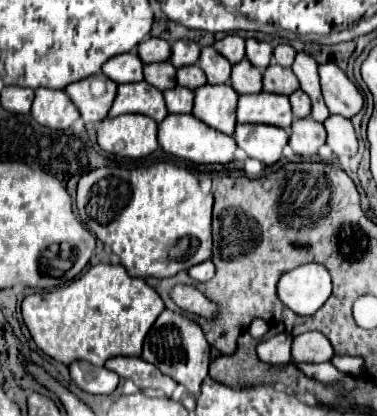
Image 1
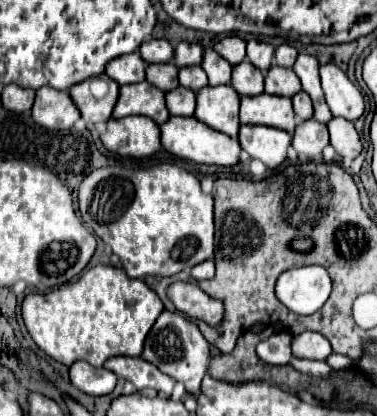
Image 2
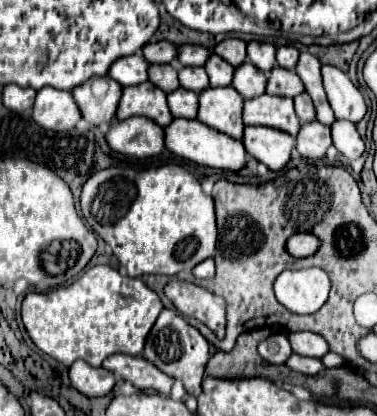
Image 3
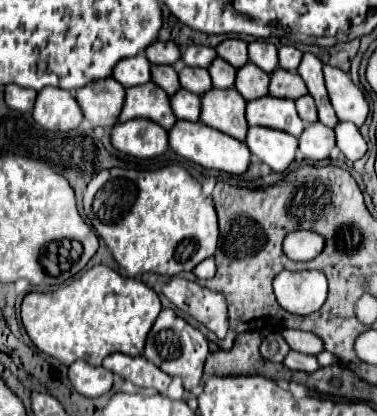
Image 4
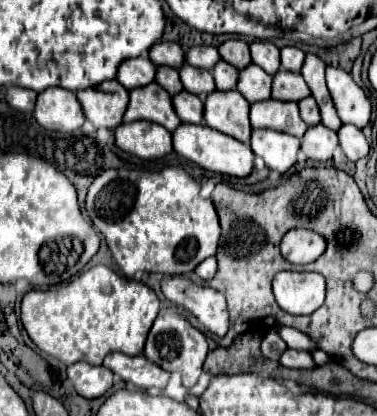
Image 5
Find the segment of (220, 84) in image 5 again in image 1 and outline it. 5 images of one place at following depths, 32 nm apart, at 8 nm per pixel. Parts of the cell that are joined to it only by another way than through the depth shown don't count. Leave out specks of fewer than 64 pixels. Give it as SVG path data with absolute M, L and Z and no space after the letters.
M212 46L202 48L198 66L206 72L208 84L226 84L230 80L232 64L228 64L228 60L224 60Z

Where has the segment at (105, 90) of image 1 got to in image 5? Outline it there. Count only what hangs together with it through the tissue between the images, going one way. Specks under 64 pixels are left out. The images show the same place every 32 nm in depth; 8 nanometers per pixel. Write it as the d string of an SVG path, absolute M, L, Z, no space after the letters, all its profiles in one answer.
M110 80L96 88L86 88L78 92L78 100L84 108L86 118L96 128L118 128L122 124L124 112L128 108L128 90Z

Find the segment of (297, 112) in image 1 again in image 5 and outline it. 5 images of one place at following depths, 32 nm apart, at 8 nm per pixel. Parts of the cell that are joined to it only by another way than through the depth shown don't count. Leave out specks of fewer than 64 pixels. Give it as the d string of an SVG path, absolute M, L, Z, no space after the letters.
M312 96L300 100L298 106L300 106L300 114L302 114L302 118L306 120L308 126L320 124L320 110L318 110L318 104L316 104L316 100Z

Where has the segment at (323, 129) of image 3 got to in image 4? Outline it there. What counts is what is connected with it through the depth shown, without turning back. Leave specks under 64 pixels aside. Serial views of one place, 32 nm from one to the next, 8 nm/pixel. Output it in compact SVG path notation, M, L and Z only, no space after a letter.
M320 122L306 126L306 130L300 136L300 152L304 154L304 158L310 158L310 160L330 158L330 152L334 146L336 146L334 130L326 128Z

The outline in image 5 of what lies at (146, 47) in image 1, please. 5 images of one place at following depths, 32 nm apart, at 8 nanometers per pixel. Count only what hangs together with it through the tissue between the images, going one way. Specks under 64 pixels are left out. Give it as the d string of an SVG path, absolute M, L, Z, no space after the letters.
M158 42L158 44L154 44L148 58L156 66L170 66L170 68L180 68L186 62L184 50L176 42Z

